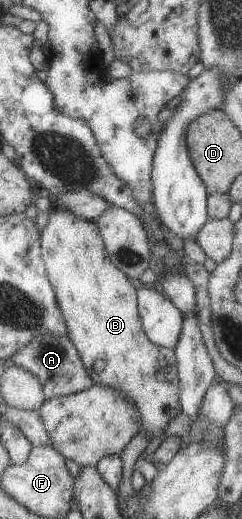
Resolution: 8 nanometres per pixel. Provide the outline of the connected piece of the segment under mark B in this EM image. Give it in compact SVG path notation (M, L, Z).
M55 203L48 211L48 220L46 225L41 229L40 254L44 263L46 276L48 277L49 283L53 286L55 299L57 300L59 309L61 310L64 322L66 323L67 337L75 346L82 364L84 365L85 371L89 374L89 377L93 380L94 384L109 386L110 388L121 390L133 402L133 405L137 408L140 415L141 425L139 432L143 432L149 439L153 436L159 435L166 427L167 422L172 419L172 417L179 416L181 413L181 410L179 409L180 389L178 386L176 357L174 350L159 347L147 339L147 336L143 331L141 320L138 316L136 302L137 284L130 280L122 271L119 271L119 269L111 263L111 260L105 251L100 233L98 232L97 224L93 220L88 220L80 215L75 215L72 211L69 211L67 208Z

